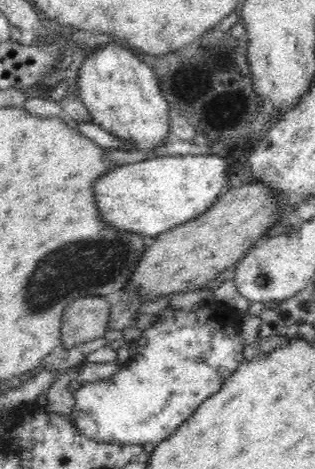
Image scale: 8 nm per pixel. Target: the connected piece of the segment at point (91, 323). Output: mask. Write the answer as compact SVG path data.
M86 296L65 307L60 338L62 348L101 338L107 331L111 306L105 297Z

